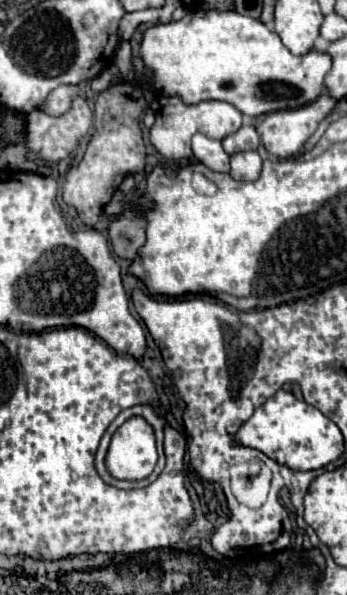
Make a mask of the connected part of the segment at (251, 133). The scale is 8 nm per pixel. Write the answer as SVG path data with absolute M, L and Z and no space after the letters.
M242 126L238 132L234 132L222 140L222 146L228 154L242 152L242 150L256 150L258 144L260 144L260 136L254 130L254 126Z

